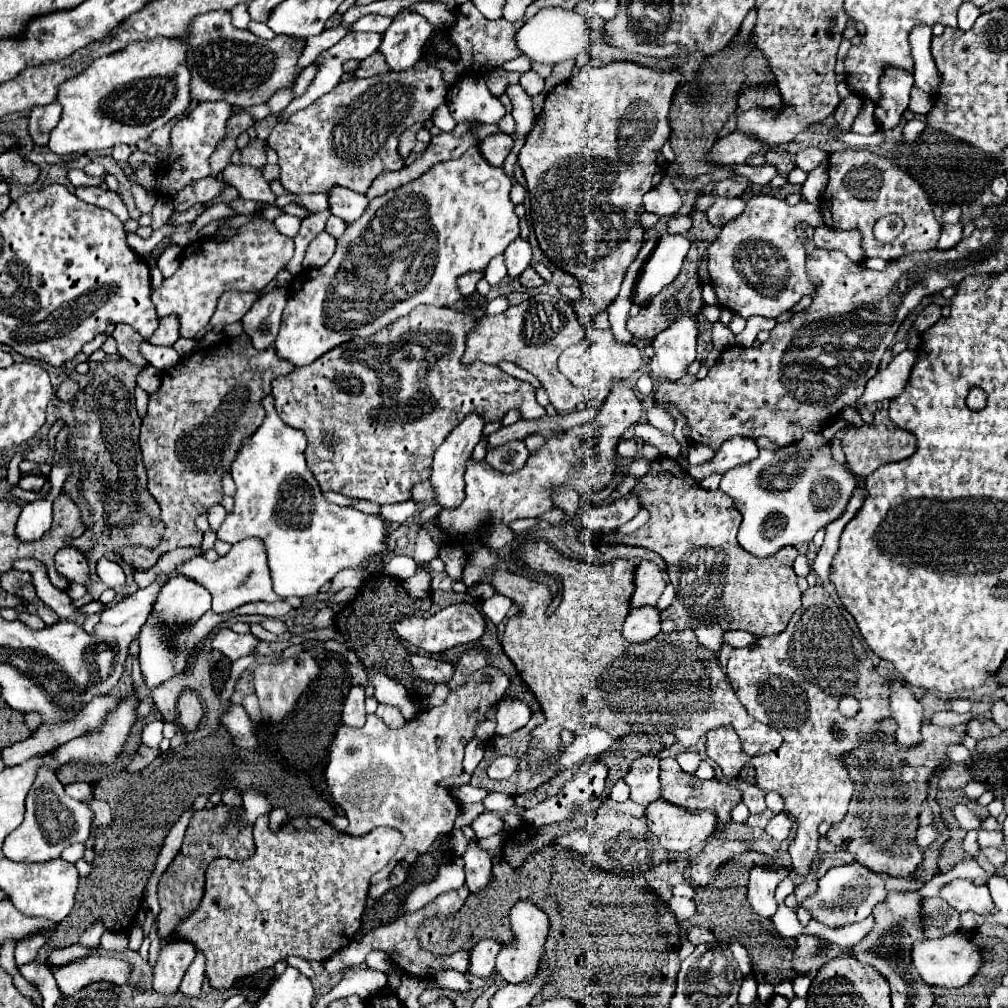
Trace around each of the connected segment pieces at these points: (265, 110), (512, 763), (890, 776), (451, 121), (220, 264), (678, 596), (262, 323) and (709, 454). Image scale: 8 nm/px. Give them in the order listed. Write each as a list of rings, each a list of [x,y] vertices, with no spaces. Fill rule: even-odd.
[[[266,103],[260,104],[257,106],[252,106],[245,109],[239,108],[237,106],[233,106],[233,111],[235,113],[247,112],[251,114],[256,120],[261,120],[270,114],[270,110]]]
[[[501,756],[501,758],[493,760],[493,764],[489,766],[489,778],[505,780],[517,770],[517,764],[519,764],[517,756]]]
[[[923,724],[921,732],[923,742],[913,748],[903,750],[897,744],[885,744],[877,752],[863,752],[863,748],[857,748],[857,752],[843,760],[855,780],[855,794],[847,816],[827,832],[829,842],[849,850],[857,862],[873,872],[907,880],[915,876],[923,862],[923,850],[915,842],[915,832],[919,828],[921,804],[927,798],[927,786],[937,770],[947,768],[947,748],[963,742],[965,724]]]
[[[441,104],[441,106],[433,112],[433,118],[431,118],[431,120],[433,120],[433,124],[435,124],[441,132],[447,132],[447,130],[451,130],[451,128],[457,126],[457,122],[455,122],[455,118],[451,116],[447,104]]]
[[[255,218],[239,228],[239,234],[227,242],[203,238],[189,244],[181,256],[181,264],[171,278],[163,278],[159,288],[151,288],[151,300],[157,316],[165,318],[175,314],[179,318],[179,336],[195,338],[209,326],[217,300],[227,290],[261,292],[281,268],[291,260],[295,250],[293,238],[283,236],[273,222]]]
[[[657,456],[651,462],[649,472],[629,490],[627,496],[639,498],[639,506],[649,510],[649,522],[631,534],[621,534],[619,530],[607,530],[597,536],[603,544],[627,544],[641,546],[657,552],[669,572],[669,582],[675,586],[675,600],[671,608],[661,612],[661,632],[695,630],[699,624],[717,624],[723,632],[747,630],[757,636],[773,636],[787,628],[791,616],[801,608],[801,590],[797,586],[797,576],[793,572],[793,560],[797,556],[795,546],[781,548],[775,556],[767,560],[757,560],[737,544],[737,528],[741,524],[741,514],[733,508],[733,500],[721,490],[703,490],[673,458]]]
[[[279,286],[263,294],[241,318],[243,332],[249,336],[249,340],[255,344],[257,350],[267,350],[273,346],[285,304],[287,304],[287,290]],[[255,316],[259,322],[255,322]]]
[[[691,444],[687,450],[687,456],[691,464],[707,464],[709,458],[713,458],[713,450],[703,444]]]

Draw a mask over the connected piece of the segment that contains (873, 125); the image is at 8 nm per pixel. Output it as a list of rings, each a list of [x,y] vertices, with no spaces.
[[[867,114],[867,116],[857,116],[855,122],[853,122],[853,132],[857,134],[873,134],[877,130],[877,122],[873,118],[873,114]]]

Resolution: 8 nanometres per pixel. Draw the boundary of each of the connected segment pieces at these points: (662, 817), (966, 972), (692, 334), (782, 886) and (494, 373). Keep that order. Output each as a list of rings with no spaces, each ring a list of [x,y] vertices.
[[[655,800],[645,808],[647,830],[671,852],[687,852],[707,840],[717,824],[713,812],[689,812],[665,800]]]
[[[963,934],[945,936],[939,940],[923,940],[913,946],[911,956],[913,956],[913,966],[921,972],[923,980],[927,984],[937,984],[941,988],[963,988],[973,980],[973,976],[979,972],[979,968],[985,962],[981,948]]]
[[[683,316],[673,322],[667,330],[659,332],[651,346],[655,350],[649,370],[655,380],[667,378],[671,382],[687,374],[689,364],[697,358],[697,322],[691,316]]]
[[[787,876],[787,878],[785,878],[783,882],[779,882],[779,886],[777,886],[777,892],[775,892],[777,904],[783,904],[783,900],[785,900],[791,892],[793,892],[793,878]]]
[[[417,306],[409,316],[399,318],[397,322],[393,322],[391,326],[383,328],[381,332],[377,332],[375,336],[369,338],[355,338],[349,340],[345,344],[341,344],[339,348],[333,348],[331,352],[327,352],[325,356],[317,358],[313,364],[309,366],[301,366],[295,368],[291,374],[279,376],[277,380],[273,380],[273,398],[275,398],[275,410],[279,414],[279,418],[297,430],[303,430],[307,436],[311,436],[311,450],[305,452],[307,456],[307,466],[309,470],[315,474],[319,486],[323,492],[337,492],[343,494],[347,498],[359,498],[359,500],[369,500],[369,502],[377,502],[377,504],[397,504],[397,502],[405,502],[411,498],[411,488],[417,482],[423,482],[431,476],[431,462],[433,462],[433,452],[435,448],[447,438],[447,434],[471,412],[477,412],[479,416],[483,416],[485,422],[495,422],[501,420],[509,410],[517,410],[521,414],[521,420],[537,420],[541,416],[545,416],[545,408],[541,408],[535,400],[535,390],[529,382],[517,380],[509,374],[505,374],[499,366],[489,366],[483,362],[475,362],[469,366],[461,364],[461,356],[465,352],[465,338],[467,332],[475,326],[475,318],[461,314],[453,308],[437,308],[437,306]]]

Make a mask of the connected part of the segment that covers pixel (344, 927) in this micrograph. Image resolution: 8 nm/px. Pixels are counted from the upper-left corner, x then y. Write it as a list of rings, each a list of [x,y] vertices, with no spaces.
[[[263,814],[257,818],[255,826],[253,826],[253,840],[255,840],[255,852],[253,856],[245,858],[245,860],[231,860],[231,858],[215,858],[209,866],[207,866],[207,882],[205,882],[205,894],[201,898],[201,904],[197,906],[195,912],[191,912],[183,924],[177,924],[177,928],[173,930],[173,934],[167,940],[187,940],[191,942],[199,952],[203,952],[205,956],[205,976],[209,978],[209,984],[213,988],[231,988],[235,984],[235,980],[245,978],[245,976],[253,976],[255,972],[263,970],[263,968],[271,968],[275,966],[279,960],[285,960],[287,956],[299,956],[305,960],[319,960],[325,962],[329,956],[333,956],[333,952],[339,952],[341,948],[345,948],[351,938],[355,936],[355,932],[361,928],[361,916],[365,910],[365,900],[367,900],[367,890],[369,890],[369,880],[375,872],[379,872],[397,852],[399,844],[401,844],[401,832],[393,830],[393,828],[375,828],[373,832],[365,834],[365,836],[347,836],[339,830],[335,830],[331,824],[327,824],[321,818],[291,818],[279,832],[271,832],[269,830],[269,816]]]

